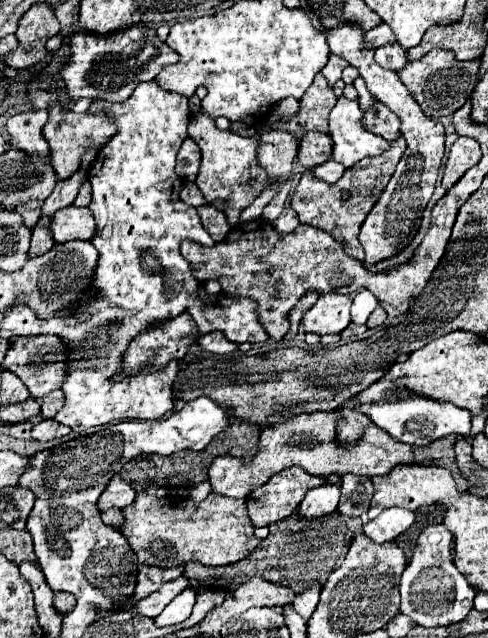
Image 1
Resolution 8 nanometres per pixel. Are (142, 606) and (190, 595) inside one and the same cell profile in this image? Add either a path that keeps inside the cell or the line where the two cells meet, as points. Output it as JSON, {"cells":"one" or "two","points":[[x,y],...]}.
{"cells":"two","points":[[154,619],[164,611],[164,608],[170,602],[176,599],[180,592],[183,592],[188,587]]}

